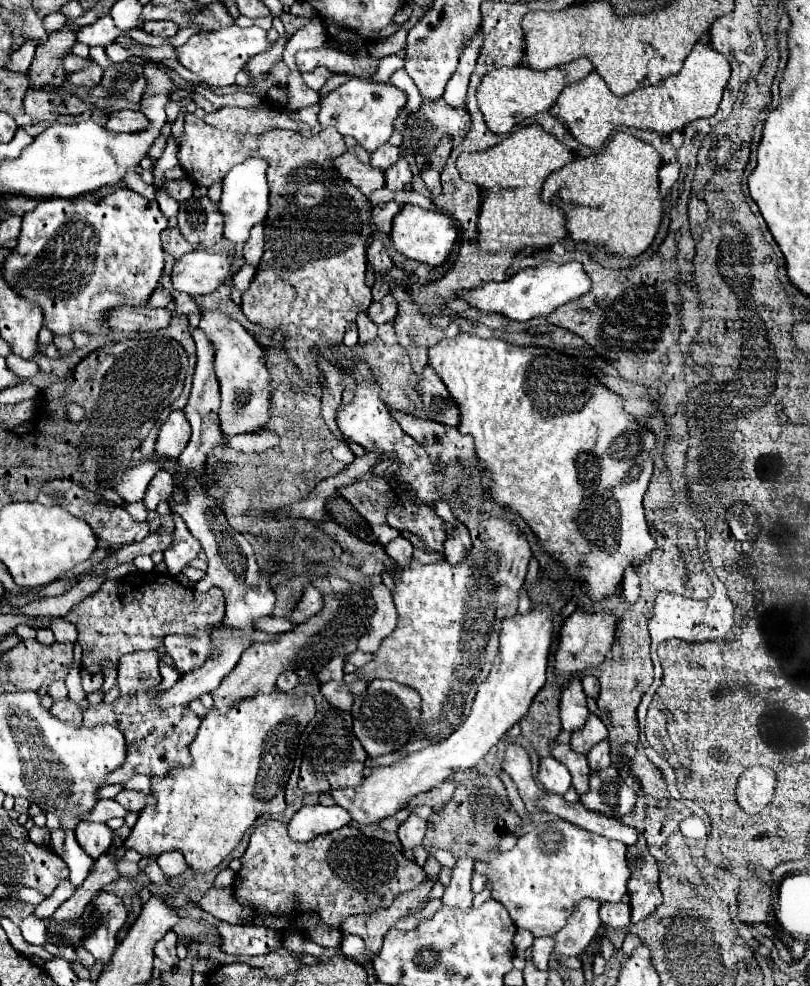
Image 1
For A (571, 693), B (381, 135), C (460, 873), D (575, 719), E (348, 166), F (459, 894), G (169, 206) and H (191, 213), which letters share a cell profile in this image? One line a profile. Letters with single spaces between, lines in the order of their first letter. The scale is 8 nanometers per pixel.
A D
B
C F
E
G
H

